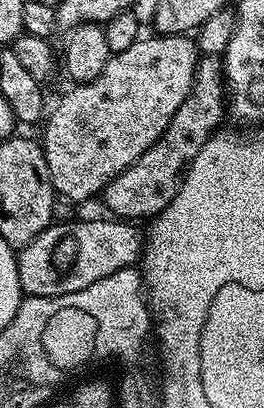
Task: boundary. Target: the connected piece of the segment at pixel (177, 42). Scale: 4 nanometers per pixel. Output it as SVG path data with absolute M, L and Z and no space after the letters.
M155 33L152 36L152 39L140 37L133 45L129 45L129 49L114 52L105 69L101 69L93 81L68 86L68 91L56 101L55 108L52 111L50 108L42 124L41 146L56 196L63 198L64 195L75 203L83 203L94 195L96 198L113 177L129 169L129 165L133 165L137 157L145 153L145 149L159 140L169 121L173 121L173 113L181 109L181 101L189 97L193 73L201 58L196 40L190 34Z

